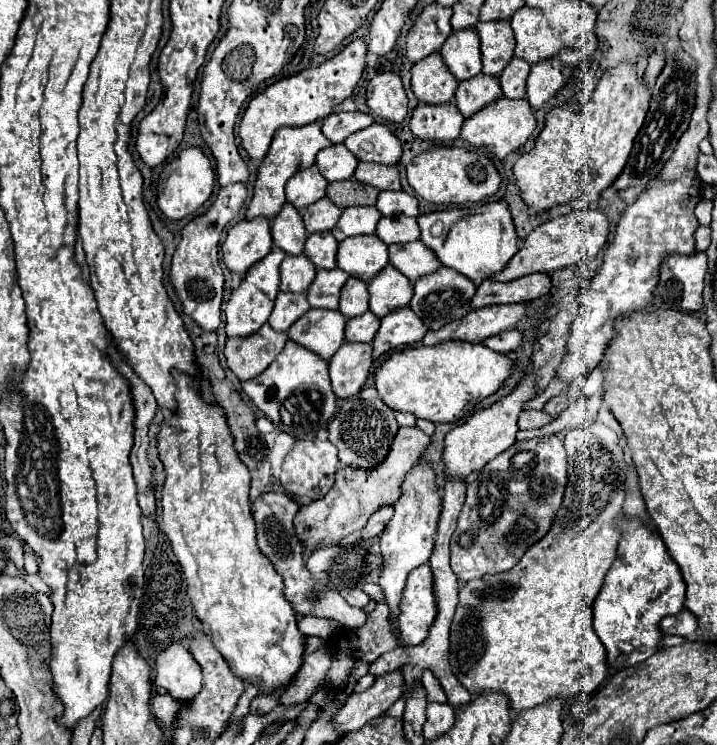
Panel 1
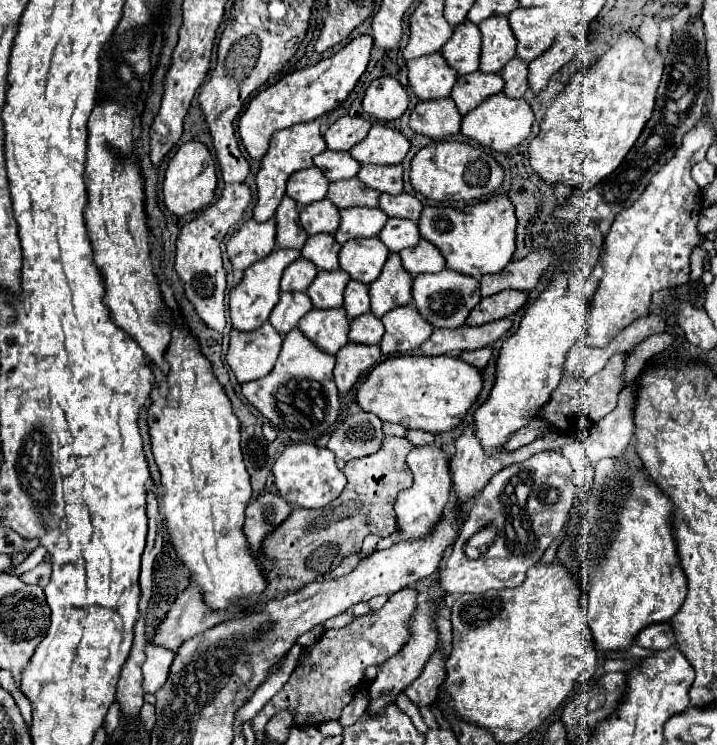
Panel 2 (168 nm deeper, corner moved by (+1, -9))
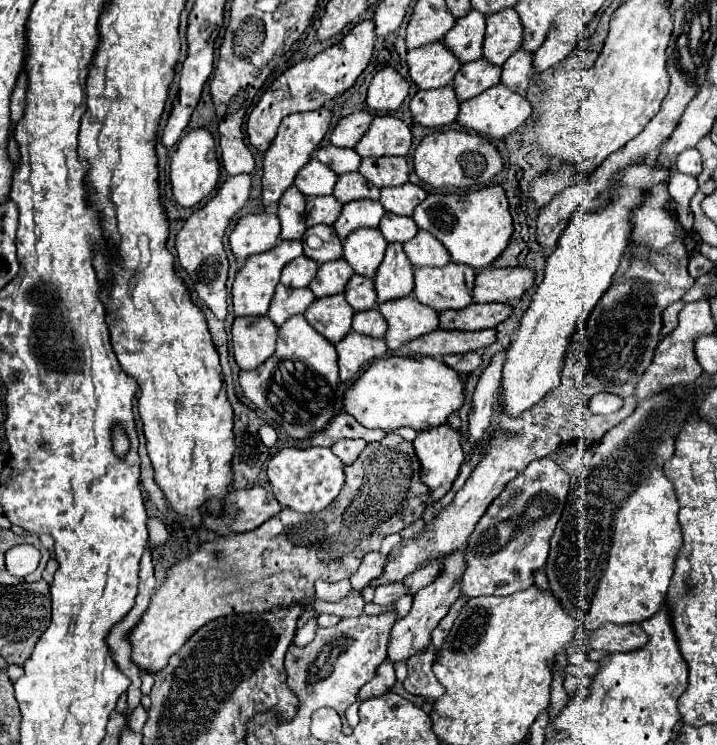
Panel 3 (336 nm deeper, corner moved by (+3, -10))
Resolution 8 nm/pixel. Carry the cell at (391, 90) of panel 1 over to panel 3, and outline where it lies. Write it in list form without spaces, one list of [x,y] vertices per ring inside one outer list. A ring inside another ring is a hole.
[[[385,67],[375,73],[367,89],[367,107],[377,113],[393,113],[401,107],[409,93],[409,83],[393,69]]]

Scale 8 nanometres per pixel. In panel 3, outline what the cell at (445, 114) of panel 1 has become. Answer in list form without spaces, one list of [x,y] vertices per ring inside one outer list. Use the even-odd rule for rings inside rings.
[[[451,85],[433,91],[417,91],[409,107],[413,121],[429,129],[451,125],[459,113],[459,101]]]

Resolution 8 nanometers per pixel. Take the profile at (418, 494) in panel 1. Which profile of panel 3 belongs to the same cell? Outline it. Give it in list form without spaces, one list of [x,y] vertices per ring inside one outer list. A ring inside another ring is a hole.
[[[439,425],[429,431],[417,433],[413,447],[415,447],[417,459],[421,463],[421,483],[425,483],[429,487],[429,497],[423,501],[423,509],[429,509],[451,489],[451,485],[459,473],[459,467],[465,457],[463,447],[461,447],[461,435],[455,429],[451,429],[449,425]]]

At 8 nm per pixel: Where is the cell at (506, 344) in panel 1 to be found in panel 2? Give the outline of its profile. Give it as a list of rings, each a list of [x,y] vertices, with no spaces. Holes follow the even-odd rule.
[[[479,348],[479,350],[473,350],[473,352],[461,352],[459,358],[467,360],[467,364],[483,370],[487,366],[487,362],[491,360],[491,348]]]

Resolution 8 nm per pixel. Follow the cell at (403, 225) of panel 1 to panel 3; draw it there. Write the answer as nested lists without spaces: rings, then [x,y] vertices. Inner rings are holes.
[[[387,213],[385,219],[381,219],[379,231],[383,233],[387,243],[407,243],[417,235],[419,227],[411,217],[399,217],[399,215]]]

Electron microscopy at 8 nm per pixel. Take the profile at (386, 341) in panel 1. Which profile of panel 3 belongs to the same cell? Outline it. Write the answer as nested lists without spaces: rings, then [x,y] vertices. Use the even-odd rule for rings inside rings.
[[[413,295],[393,299],[393,303],[383,303],[379,311],[387,321],[385,341],[391,351],[439,327],[439,315],[431,307],[421,305]]]

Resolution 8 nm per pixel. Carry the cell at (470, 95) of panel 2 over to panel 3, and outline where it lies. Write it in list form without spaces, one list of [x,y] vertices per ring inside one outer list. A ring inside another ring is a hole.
[[[479,59],[473,63],[461,65],[461,69],[455,75],[453,89],[459,101],[467,101],[467,99],[477,97],[485,89],[497,85],[499,79],[501,79],[501,67]]]

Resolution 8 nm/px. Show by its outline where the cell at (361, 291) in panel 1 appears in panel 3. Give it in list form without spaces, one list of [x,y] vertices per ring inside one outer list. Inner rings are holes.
[[[353,275],[345,287],[345,299],[355,311],[373,309],[377,305],[377,293],[373,287],[373,279]]]

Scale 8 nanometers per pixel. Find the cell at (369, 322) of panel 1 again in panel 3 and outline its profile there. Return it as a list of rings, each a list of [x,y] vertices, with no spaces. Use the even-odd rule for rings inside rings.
[[[373,307],[369,311],[359,311],[353,315],[353,331],[381,339],[381,337],[385,337],[387,323],[385,323],[381,311],[377,307]]]

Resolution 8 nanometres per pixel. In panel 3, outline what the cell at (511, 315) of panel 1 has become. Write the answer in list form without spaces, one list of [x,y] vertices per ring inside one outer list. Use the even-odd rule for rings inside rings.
[[[435,329],[421,339],[413,339],[409,349],[417,355],[427,357],[443,357],[451,353],[469,353],[483,347],[493,345],[497,339],[497,329],[481,329],[481,331],[445,331]]]

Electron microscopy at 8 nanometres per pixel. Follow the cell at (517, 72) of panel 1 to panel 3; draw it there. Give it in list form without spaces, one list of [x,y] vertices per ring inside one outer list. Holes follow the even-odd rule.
[[[519,49],[517,53],[511,55],[509,61],[505,61],[503,65],[503,73],[501,73],[501,83],[505,87],[509,87],[511,91],[525,95],[527,87],[529,87],[529,79],[533,75],[533,65],[531,65],[531,53]]]

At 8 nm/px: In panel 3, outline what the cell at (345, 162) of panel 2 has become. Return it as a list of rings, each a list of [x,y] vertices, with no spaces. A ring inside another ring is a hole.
[[[327,145],[321,147],[315,155],[323,165],[327,165],[329,169],[333,169],[337,175],[349,173],[349,171],[357,171],[361,157],[355,153],[355,149],[339,149],[335,145]]]

